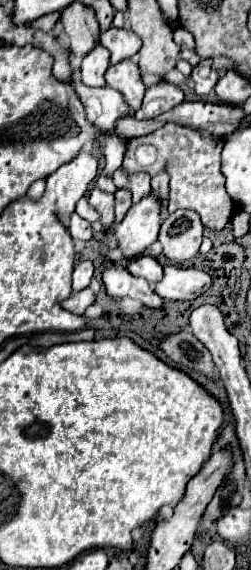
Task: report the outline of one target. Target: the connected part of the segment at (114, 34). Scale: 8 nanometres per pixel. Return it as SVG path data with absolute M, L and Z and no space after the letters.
M109 28L101 34L101 44L111 52L111 64L117 64L139 52L141 38L127 28Z

